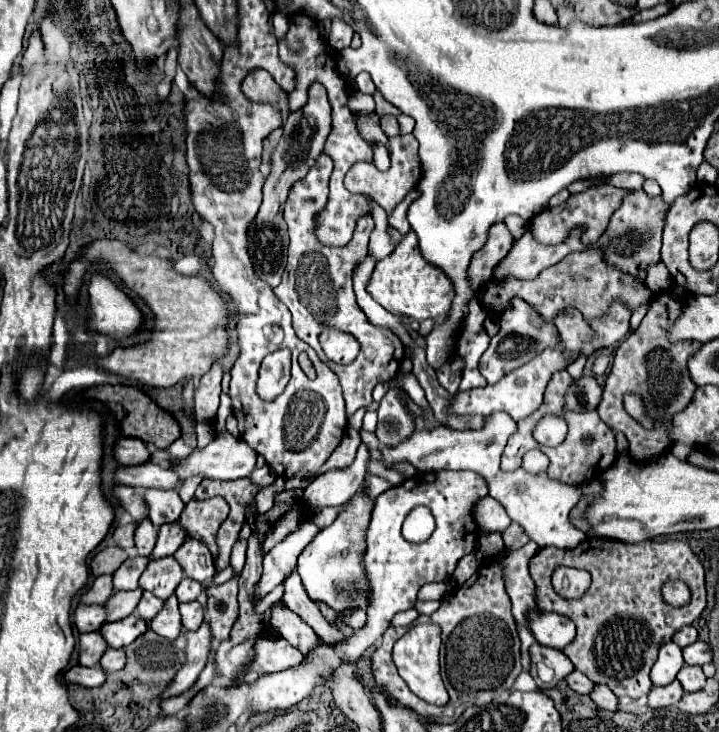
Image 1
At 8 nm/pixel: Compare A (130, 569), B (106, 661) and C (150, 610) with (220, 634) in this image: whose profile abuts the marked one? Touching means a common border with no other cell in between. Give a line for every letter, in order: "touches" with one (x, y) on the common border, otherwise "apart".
A: apart
B: apart
C: apart

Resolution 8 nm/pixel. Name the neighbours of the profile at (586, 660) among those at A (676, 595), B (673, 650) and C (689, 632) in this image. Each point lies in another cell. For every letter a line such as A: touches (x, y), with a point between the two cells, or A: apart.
A: touches (670, 602)
B: touches (655, 662)
C: touches (679, 629)

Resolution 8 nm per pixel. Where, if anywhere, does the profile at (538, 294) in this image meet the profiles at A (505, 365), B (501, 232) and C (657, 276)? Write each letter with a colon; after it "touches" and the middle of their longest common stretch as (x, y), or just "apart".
A: touches (530, 304)
B: touches (483, 286)
C: touches (647, 286)

